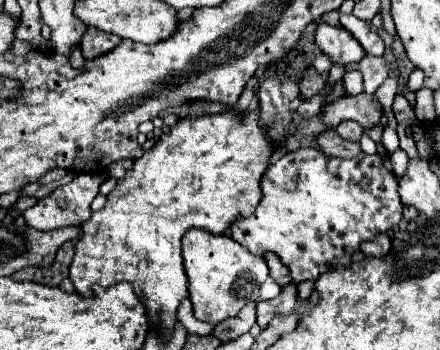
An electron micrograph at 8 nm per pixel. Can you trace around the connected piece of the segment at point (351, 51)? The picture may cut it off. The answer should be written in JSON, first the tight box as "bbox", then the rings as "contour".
{"bbox":[315,22,365,64],"contour":[[[321,22],[315,30],[315,44],[333,58],[335,64],[353,64],[365,56],[365,50],[357,40],[341,26]]]}

